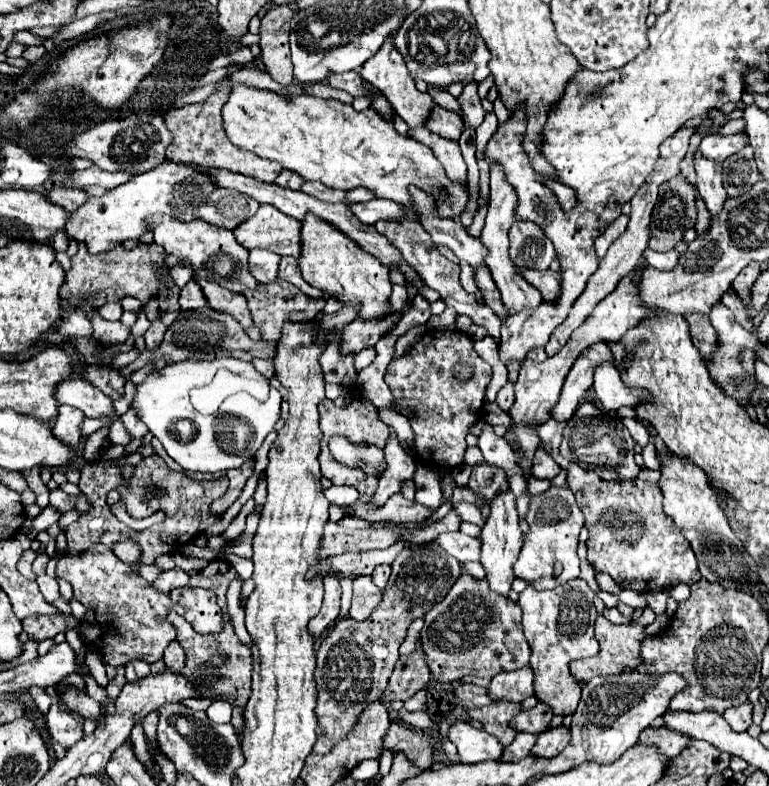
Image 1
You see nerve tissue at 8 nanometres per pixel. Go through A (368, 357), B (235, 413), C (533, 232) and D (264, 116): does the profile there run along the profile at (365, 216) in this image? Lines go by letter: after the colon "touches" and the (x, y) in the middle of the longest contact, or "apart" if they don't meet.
A: apart
B: apart
C: apart
D: touches (394, 202)

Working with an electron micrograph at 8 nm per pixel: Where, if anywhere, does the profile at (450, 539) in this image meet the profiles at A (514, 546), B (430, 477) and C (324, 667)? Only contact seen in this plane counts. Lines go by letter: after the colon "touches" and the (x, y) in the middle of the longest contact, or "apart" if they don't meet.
A: touches (480, 548)
B: apart
C: touches (447, 552)

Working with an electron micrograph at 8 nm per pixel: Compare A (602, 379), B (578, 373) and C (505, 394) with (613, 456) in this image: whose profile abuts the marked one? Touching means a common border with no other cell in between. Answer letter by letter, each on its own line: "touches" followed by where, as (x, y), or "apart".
A: touches (604, 409)
B: touches (575, 410)
C: apart

